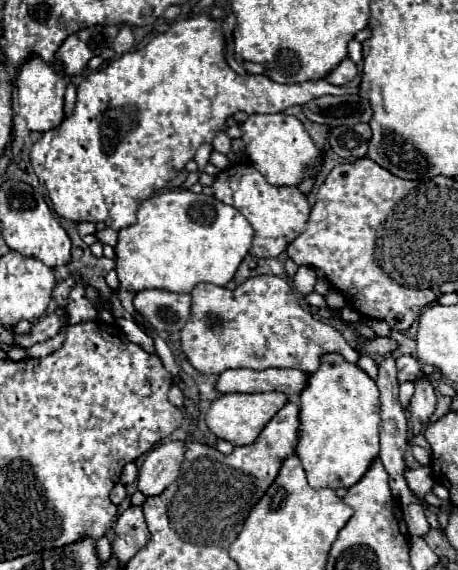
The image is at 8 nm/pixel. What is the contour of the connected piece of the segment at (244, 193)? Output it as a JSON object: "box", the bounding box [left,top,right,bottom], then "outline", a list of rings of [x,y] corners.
{"box":[212,163,310,259],"outline":[[[234,163],[228,169],[222,169],[216,175],[212,185],[214,197],[226,205],[238,209],[254,227],[254,243],[250,255],[258,259],[278,257],[286,251],[286,245],[292,243],[300,233],[306,231],[308,217],[310,217],[310,203],[304,193],[296,187],[276,187],[270,185],[264,175],[254,169],[250,163]]]}

